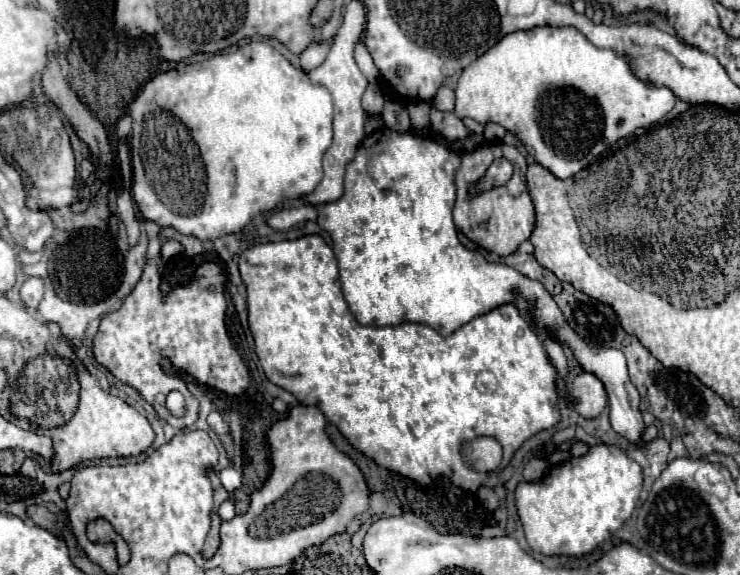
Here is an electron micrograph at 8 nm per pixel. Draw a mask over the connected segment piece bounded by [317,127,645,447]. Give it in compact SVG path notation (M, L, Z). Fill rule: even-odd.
M387 127L373 131L357 149L355 159L347 165L345 173L345 193L339 201L321 205L317 209L319 219L317 223L331 235L333 239L333 253L339 265L339 277L343 295L355 319L361 325L377 325L377 327L395 327L401 323L423 323L439 331L441 335L451 335L475 315L485 315L503 303L515 303L523 319L527 319L527 303L535 303L535 315L539 315L539 323L547 327L547 331L555 331L559 335L559 343L567 345L579 365L595 373L609 395L611 407L611 427L625 437L631 445L645 445L643 433L645 423L639 411L639 391L633 387L625 355L619 349L609 347L589 347L579 339L579 335L571 329L571 325L563 319L561 309L553 301L551 293L545 289L543 283L531 279L517 269L505 263L487 263L481 251L465 249L453 225L453 203L455 203L455 183L453 173L459 167L459 157L445 149L443 145L417 137L413 133L393 133ZM511 287L519 287L519 295L511 295Z

